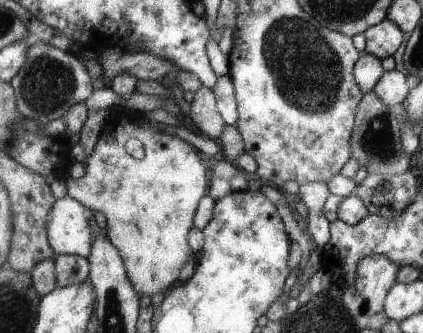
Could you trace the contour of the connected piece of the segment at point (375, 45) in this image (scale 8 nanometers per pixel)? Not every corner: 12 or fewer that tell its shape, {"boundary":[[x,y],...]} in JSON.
{"boundary":[[389,17],[366,29],[365,52],[381,61],[404,42]]}

